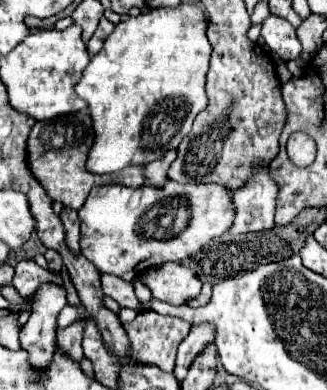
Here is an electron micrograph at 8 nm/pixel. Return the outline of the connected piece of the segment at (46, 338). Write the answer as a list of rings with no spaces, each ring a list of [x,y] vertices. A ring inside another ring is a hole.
[[[53,282],[41,284],[33,294],[33,312],[21,330],[21,348],[29,352],[29,362],[41,372],[55,352],[55,320],[65,304],[65,288]]]

